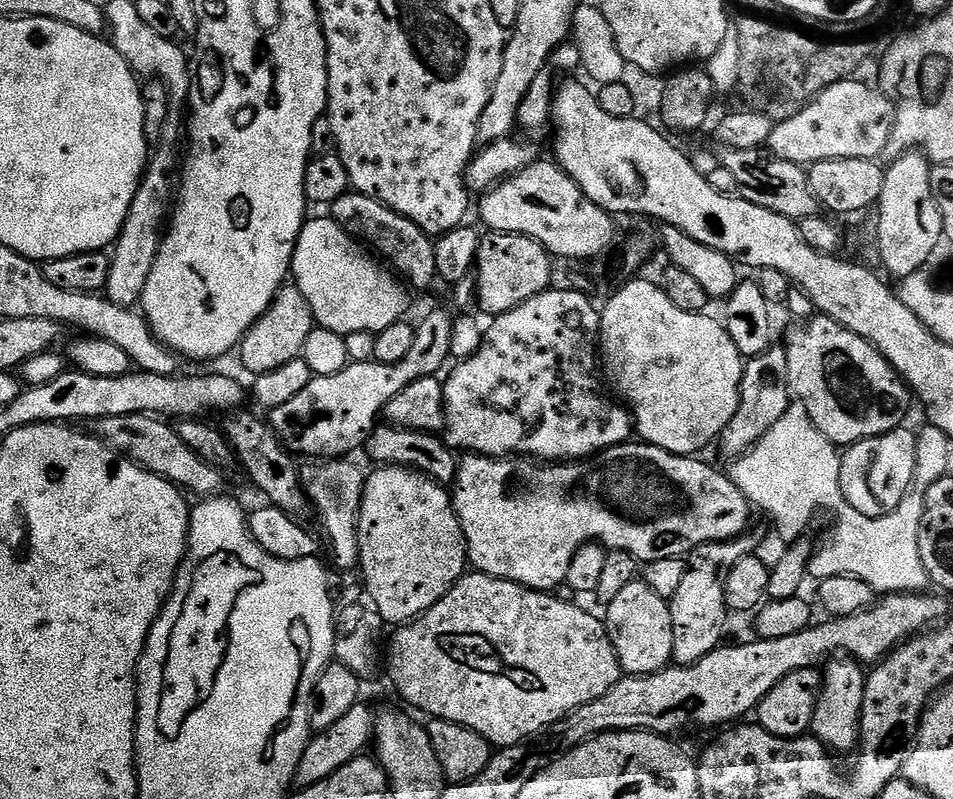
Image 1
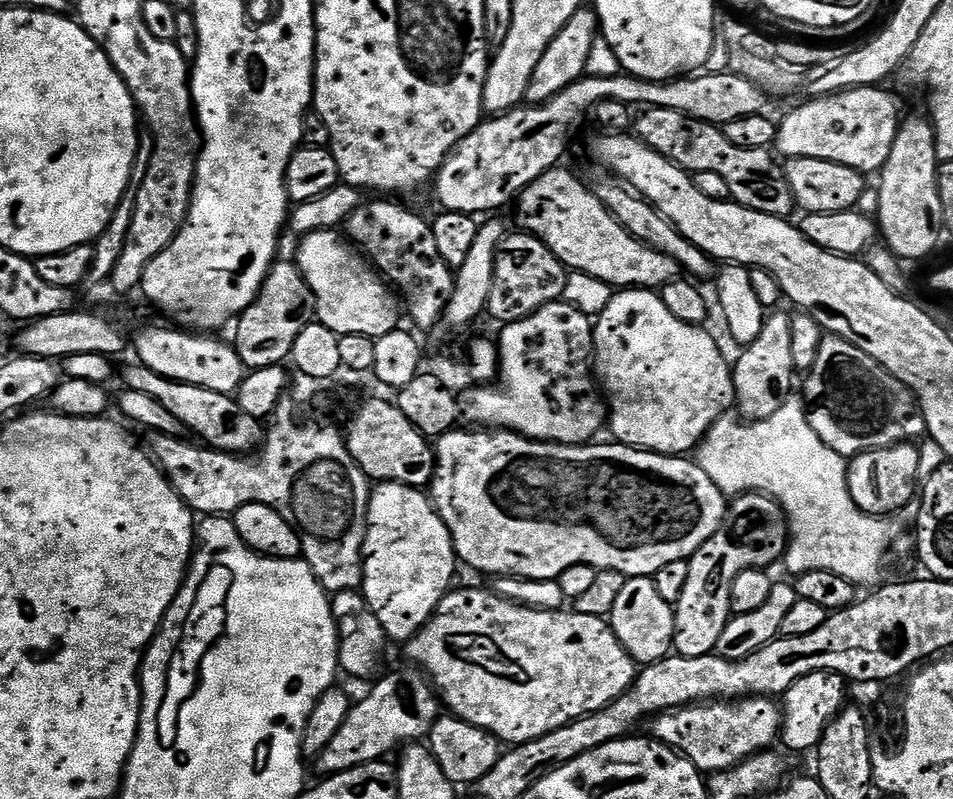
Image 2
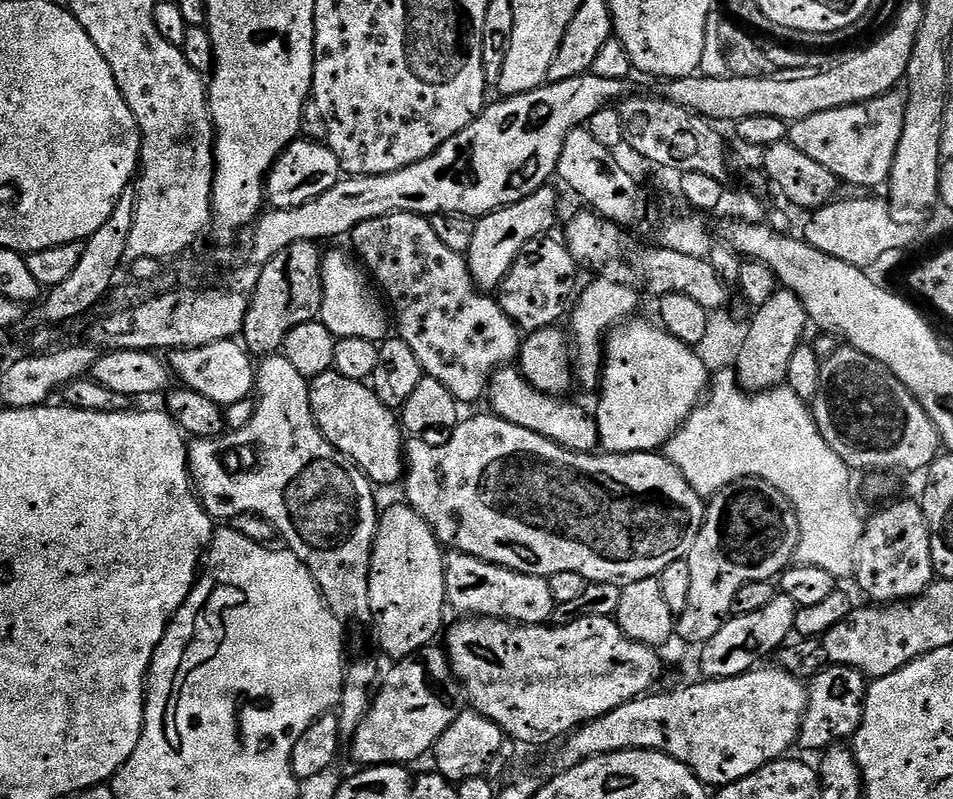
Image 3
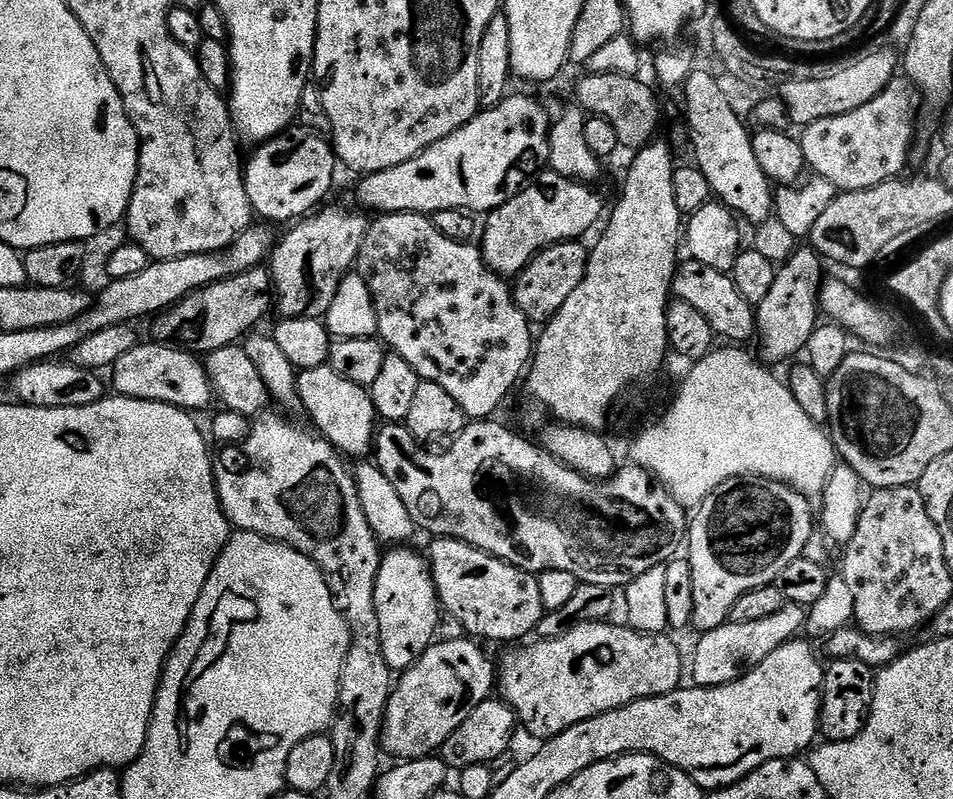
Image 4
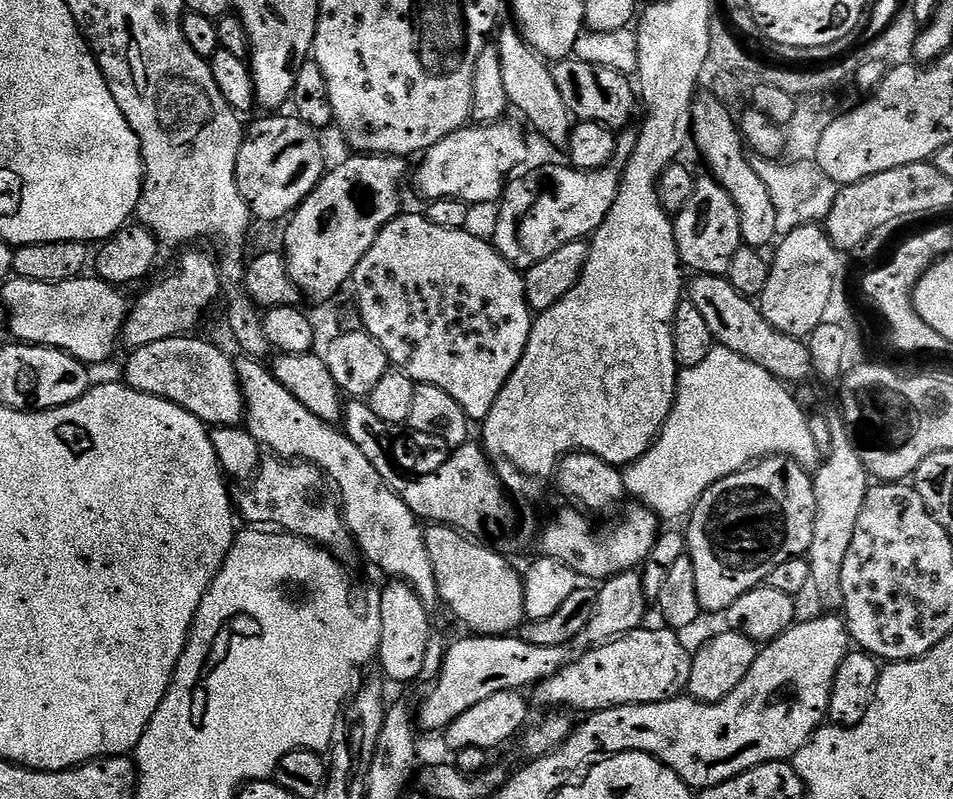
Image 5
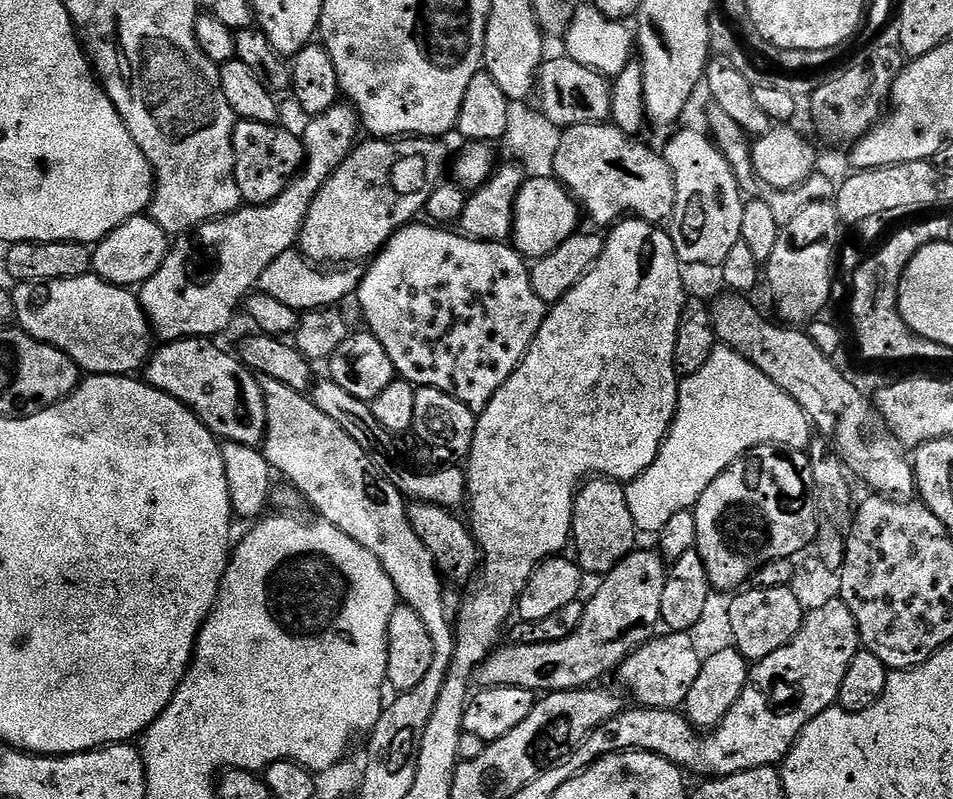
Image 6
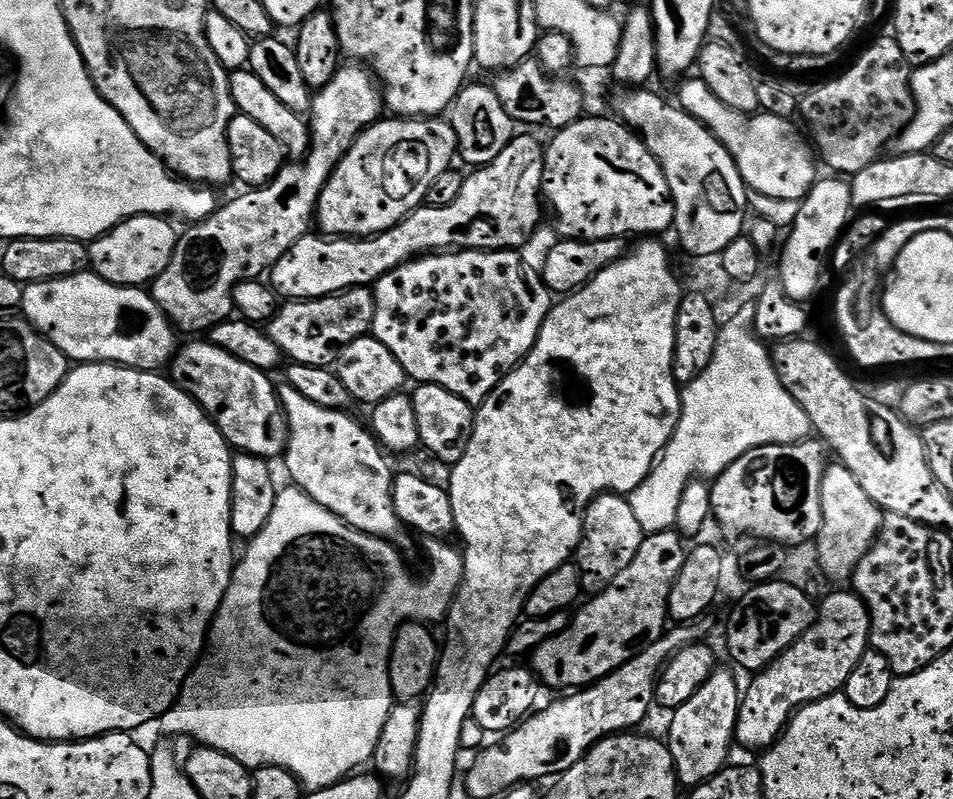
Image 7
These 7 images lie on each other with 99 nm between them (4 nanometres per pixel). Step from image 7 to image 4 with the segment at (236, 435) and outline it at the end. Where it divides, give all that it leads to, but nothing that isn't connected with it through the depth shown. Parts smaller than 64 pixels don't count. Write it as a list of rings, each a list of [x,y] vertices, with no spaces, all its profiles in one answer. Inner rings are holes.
[[[141,342],[137,344],[134,350],[122,354],[122,358],[118,358],[118,362],[110,370],[110,376],[112,376],[113,386],[116,387],[113,388],[115,395],[118,396],[129,396],[130,398],[149,400],[150,402],[162,402],[185,410],[204,408],[211,400],[214,400],[212,379],[208,376],[205,361],[189,349],[178,348],[170,344],[159,342]]]

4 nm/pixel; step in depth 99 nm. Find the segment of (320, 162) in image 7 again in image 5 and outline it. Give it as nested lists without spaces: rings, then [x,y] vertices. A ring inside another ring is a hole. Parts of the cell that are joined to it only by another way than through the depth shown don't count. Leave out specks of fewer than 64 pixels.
[[[184,252],[172,272],[156,280],[140,297],[131,301],[125,318],[122,344],[128,350],[150,346],[150,342],[162,342],[166,338],[195,333],[212,303],[222,296],[220,269],[217,261],[204,252]]]

